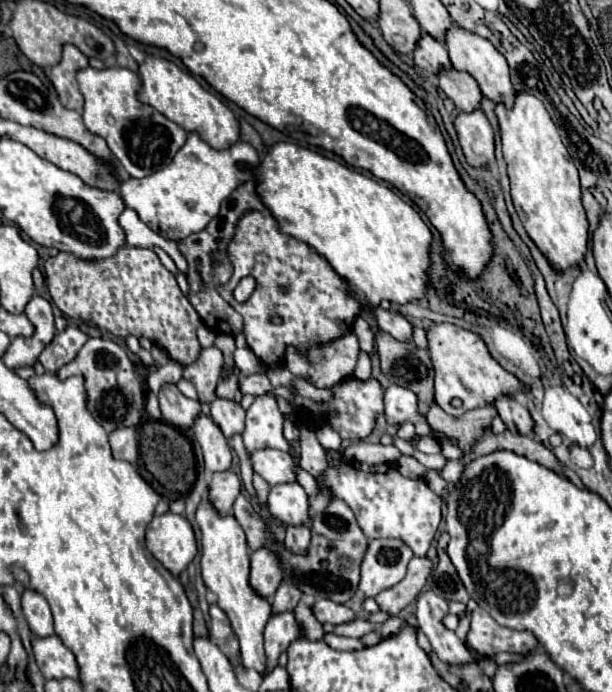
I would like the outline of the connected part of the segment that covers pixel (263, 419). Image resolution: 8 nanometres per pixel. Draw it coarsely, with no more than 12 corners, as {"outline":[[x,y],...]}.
{"outline":[[272,395],[246,411],[246,451],[270,447],[288,452],[284,415]]}

